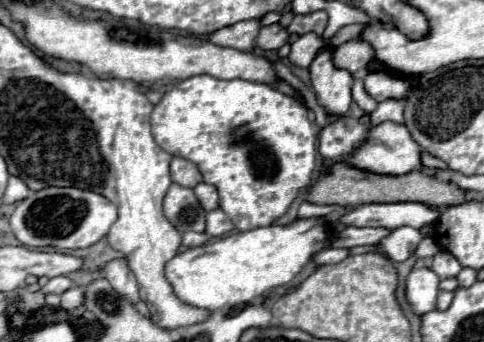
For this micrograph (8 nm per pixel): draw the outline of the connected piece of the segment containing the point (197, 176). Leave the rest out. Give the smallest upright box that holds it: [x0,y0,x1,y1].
[171,157,203,187]

